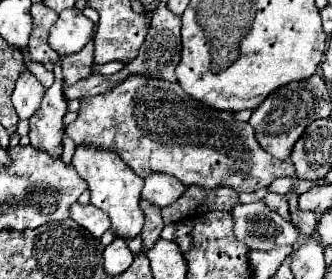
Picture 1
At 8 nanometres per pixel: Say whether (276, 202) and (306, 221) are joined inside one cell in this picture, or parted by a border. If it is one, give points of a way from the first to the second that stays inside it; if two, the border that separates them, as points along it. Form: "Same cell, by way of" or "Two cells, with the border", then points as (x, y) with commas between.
Two cells, with the border (286, 196), (286, 199), (289, 203), (291, 222)

